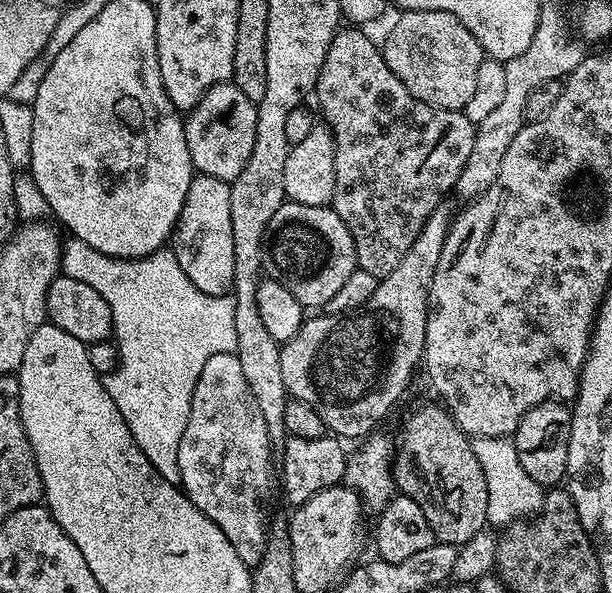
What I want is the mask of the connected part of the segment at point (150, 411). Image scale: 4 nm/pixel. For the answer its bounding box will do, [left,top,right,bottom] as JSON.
[61,239,237,486]

